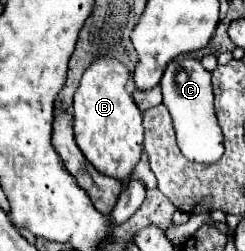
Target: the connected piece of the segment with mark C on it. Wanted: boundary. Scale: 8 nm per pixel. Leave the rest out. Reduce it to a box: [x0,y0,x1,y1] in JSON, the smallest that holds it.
[161,58,223,162]

